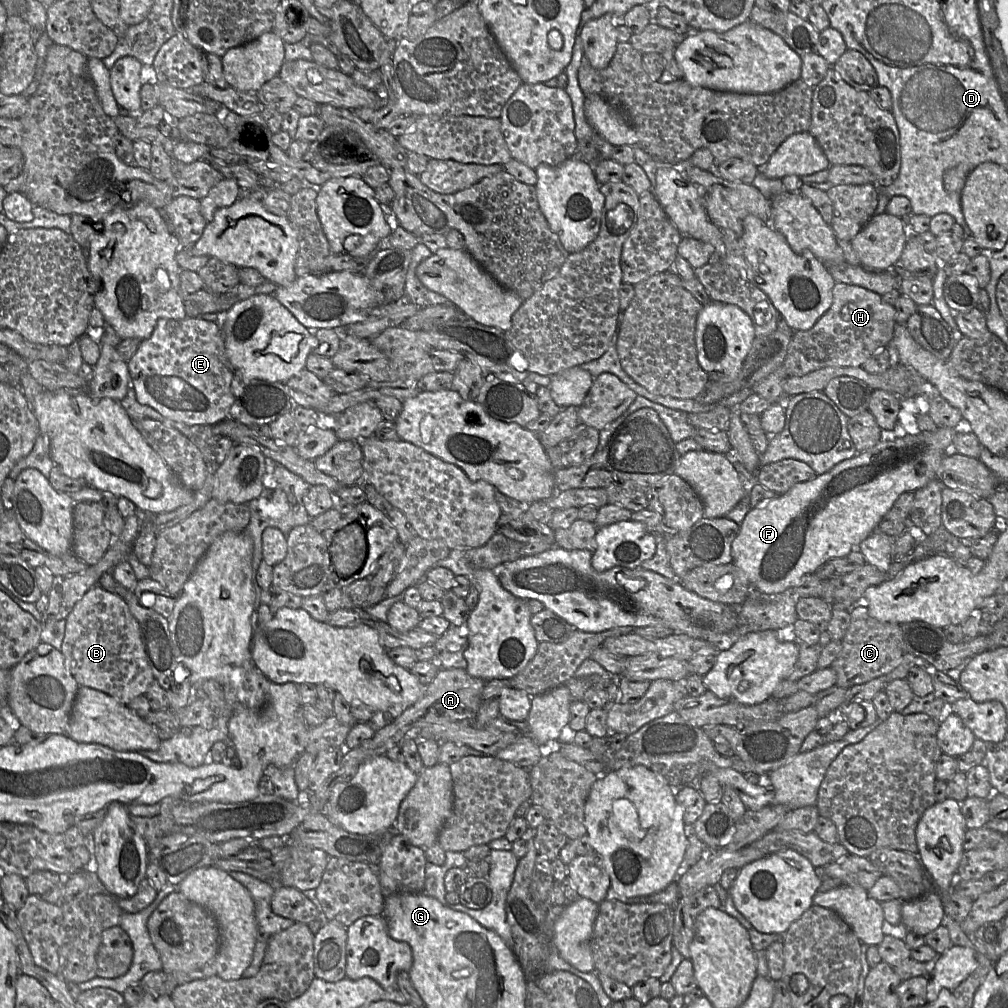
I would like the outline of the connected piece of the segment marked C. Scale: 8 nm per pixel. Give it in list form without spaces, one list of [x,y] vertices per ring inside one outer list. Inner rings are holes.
[[[854,605],[849,612],[850,625],[841,641],[841,651],[830,666],[837,676],[836,685],[845,689],[889,674],[904,654],[900,624],[871,617],[865,605]]]

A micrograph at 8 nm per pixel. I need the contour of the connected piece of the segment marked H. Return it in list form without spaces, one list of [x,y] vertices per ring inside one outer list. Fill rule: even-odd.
[[[836,283],[827,312],[811,329],[792,335],[783,368],[790,377],[826,367],[862,367],[873,354],[889,345],[896,325],[894,306],[884,303],[881,295],[855,285]]]

